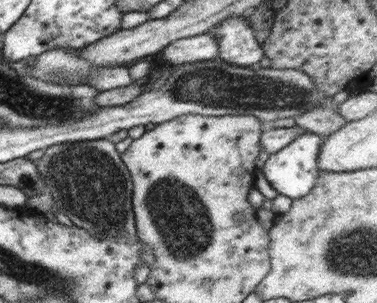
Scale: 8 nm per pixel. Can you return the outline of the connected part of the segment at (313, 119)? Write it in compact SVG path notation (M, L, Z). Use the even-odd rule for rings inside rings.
M318 105L311 111L295 117L296 125L307 132L313 132L326 139L346 124L346 119L331 106Z

